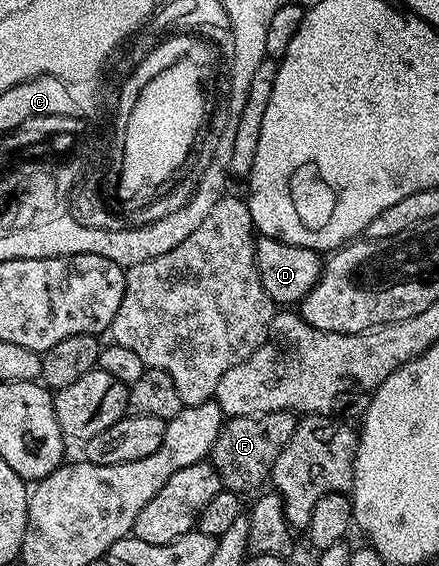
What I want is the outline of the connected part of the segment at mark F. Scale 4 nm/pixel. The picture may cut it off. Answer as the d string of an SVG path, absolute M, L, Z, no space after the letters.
M287 409L254 417L228 418L222 424L211 454L212 467L221 476L222 486L238 495L260 490L260 485L270 480L275 459L279 459L279 451L287 447L287 439L291 439L297 423L298 418Z

